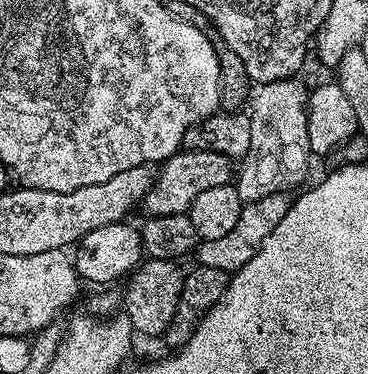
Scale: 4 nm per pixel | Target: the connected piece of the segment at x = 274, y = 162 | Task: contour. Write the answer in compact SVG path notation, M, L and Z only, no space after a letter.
M293 77L262 83L251 92L250 107L252 103L252 111L247 112L250 121L250 149L244 154L238 167L238 174L234 179L238 197L244 203L253 203L262 197L287 192L289 190L287 187L302 182L304 174L308 171L308 159L310 160L312 150L308 140L308 97L310 91L307 86L304 88L298 80L299 78Z

